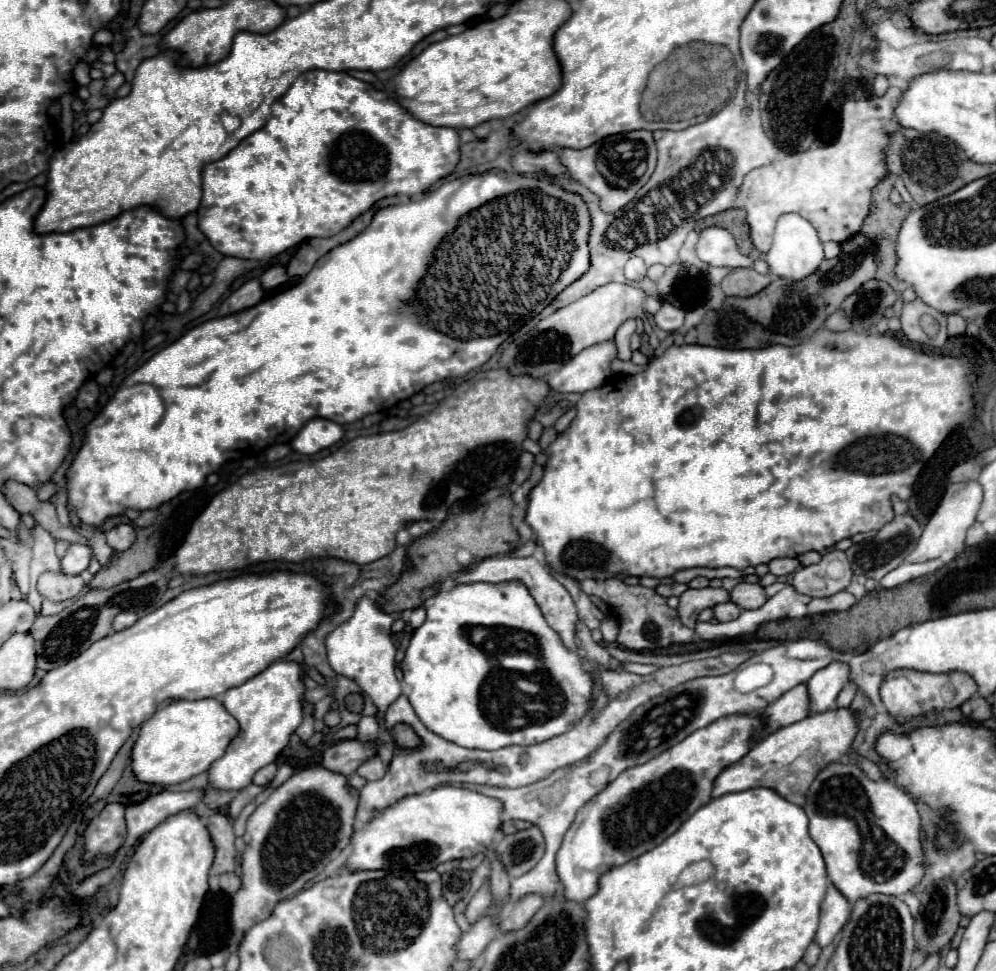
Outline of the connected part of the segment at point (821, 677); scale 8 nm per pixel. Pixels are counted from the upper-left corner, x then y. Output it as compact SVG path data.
M833 660L829 666L815 672L815 676L807 682L811 712L825 712L835 706L835 698L841 688L849 682L849 666L845 662Z

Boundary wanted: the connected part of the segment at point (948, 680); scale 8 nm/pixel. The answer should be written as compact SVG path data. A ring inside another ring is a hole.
M899 668L889 672L883 678L883 684L879 688L881 700L887 708L887 712L895 714L899 722L905 722L919 714L929 714L931 710L945 710L945 708L957 708L965 700L977 694L977 684L969 674L961 672L943 672L943 674L931 674L931 672L917 672Z

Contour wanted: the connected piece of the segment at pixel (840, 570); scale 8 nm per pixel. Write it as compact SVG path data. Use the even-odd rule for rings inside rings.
M831 550L823 554L823 558L813 564L799 568L793 574L793 586L797 592L807 594L811 598L825 598L831 594L837 594L839 590L845 590L851 582L851 564L841 550ZM843 576L843 586L841 586Z

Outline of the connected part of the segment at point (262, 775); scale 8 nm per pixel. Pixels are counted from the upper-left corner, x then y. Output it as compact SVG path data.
M267 764L265 768L261 768L261 770L253 776L253 782L255 782L255 784L261 784L261 786L267 786L267 784L273 780L275 772L277 772L277 764Z

